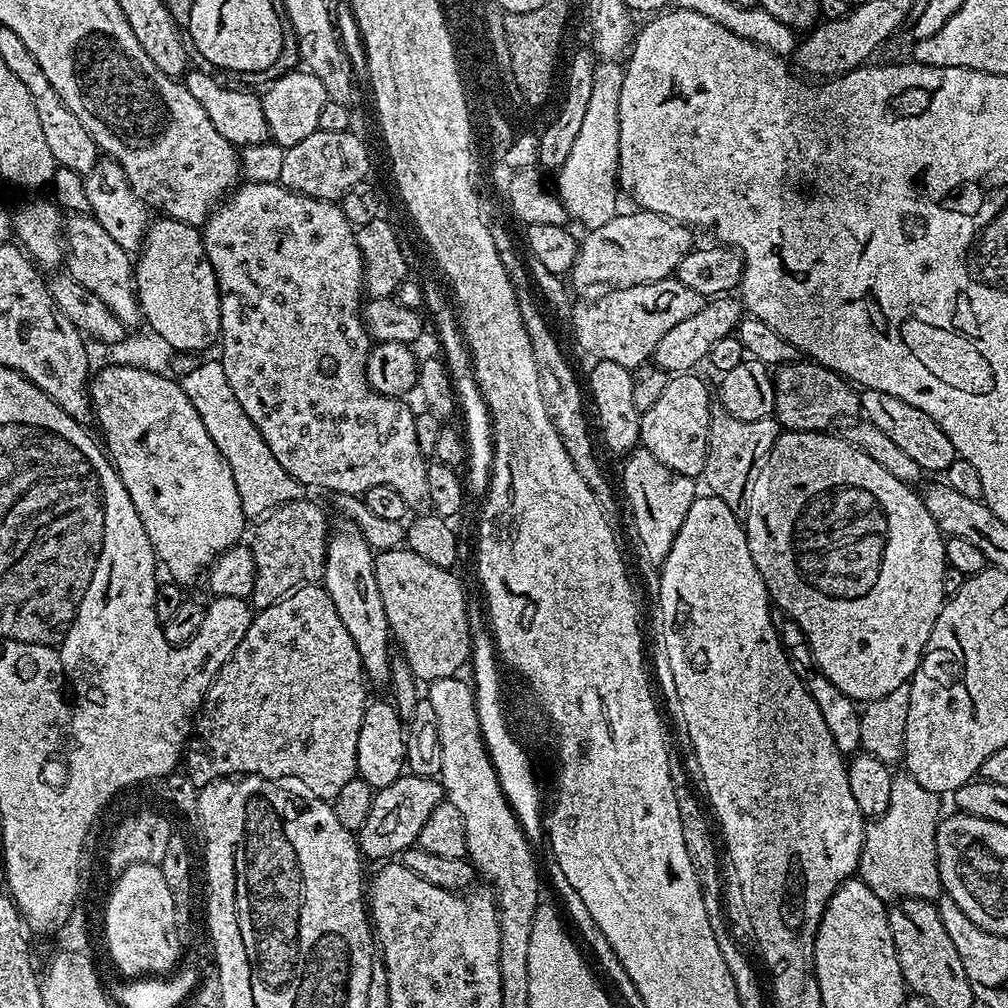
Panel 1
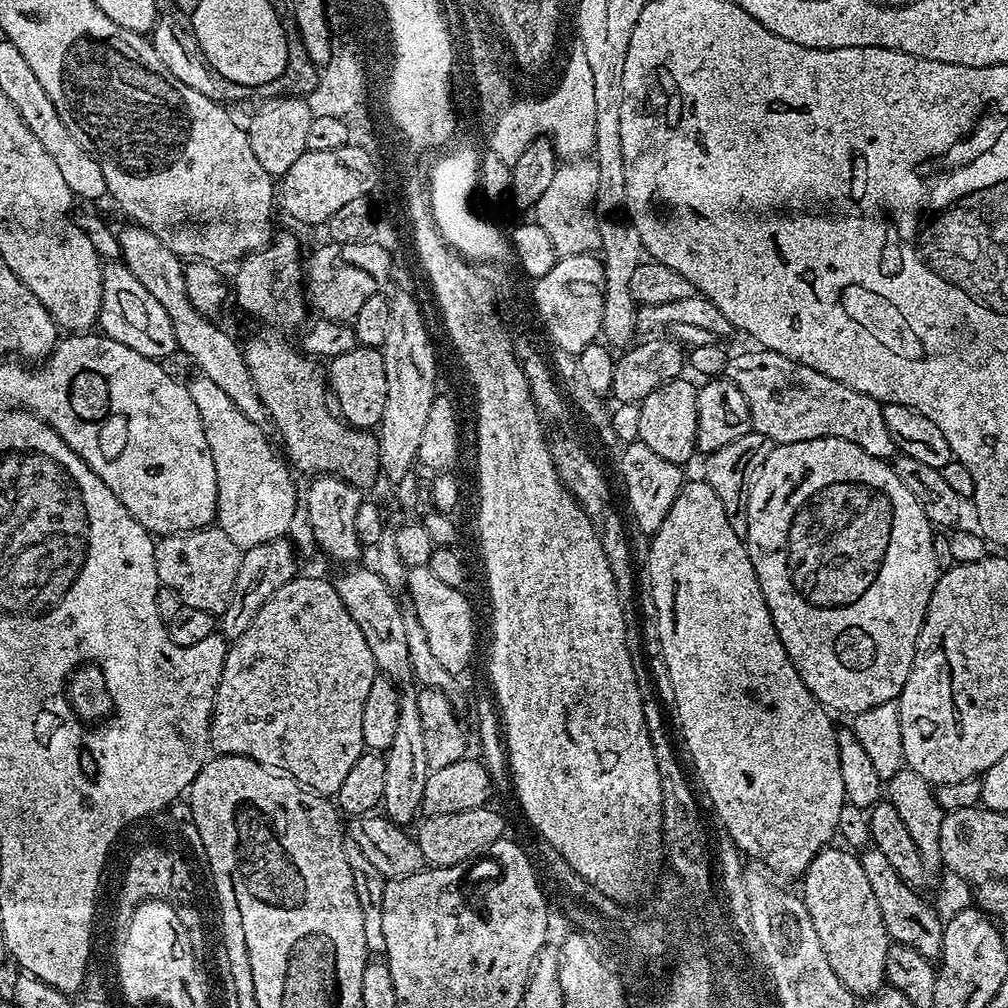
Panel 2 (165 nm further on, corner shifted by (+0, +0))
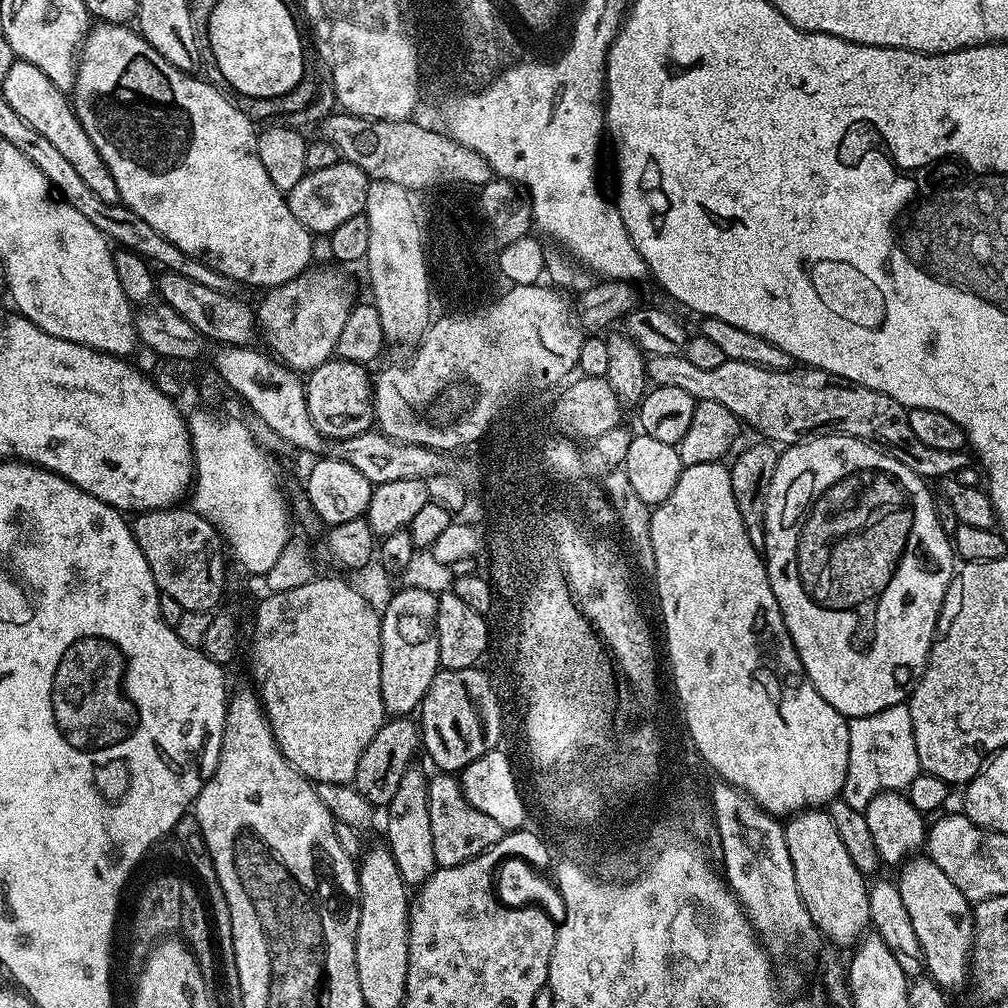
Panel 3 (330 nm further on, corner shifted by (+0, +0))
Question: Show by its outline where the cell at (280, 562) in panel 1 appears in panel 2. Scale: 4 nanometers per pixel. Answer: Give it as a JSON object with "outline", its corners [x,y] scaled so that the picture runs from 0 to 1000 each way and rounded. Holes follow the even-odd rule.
{"outline":[[[279,534],[260,538],[260,542],[252,542],[241,549],[231,591],[216,615],[217,626],[223,635],[229,637],[240,629],[244,629],[244,625],[248,622],[248,617],[252,617],[256,605],[260,605],[260,601],[264,601],[267,593],[280,581],[284,581],[284,577],[288,577],[295,571],[294,548],[290,545],[288,537],[289,535]]]}

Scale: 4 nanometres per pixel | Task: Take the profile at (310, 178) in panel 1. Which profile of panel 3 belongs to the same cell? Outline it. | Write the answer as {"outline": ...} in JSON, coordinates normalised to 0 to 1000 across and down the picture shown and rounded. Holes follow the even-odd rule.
{"outline":[[[344,161],[303,170],[295,184],[284,191],[288,212],[292,212],[292,216],[311,232],[329,231],[343,217],[360,211],[366,182],[367,178],[359,168]]]}

